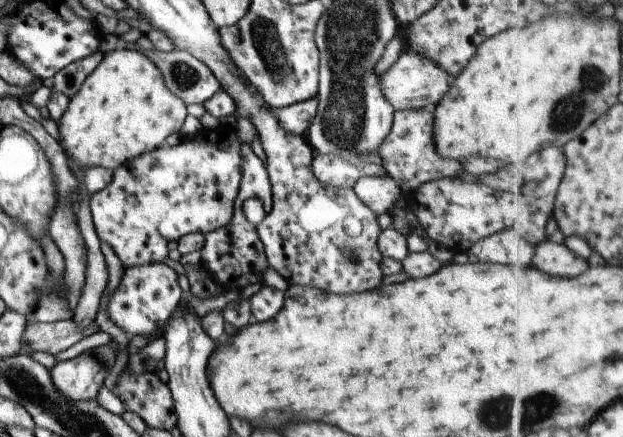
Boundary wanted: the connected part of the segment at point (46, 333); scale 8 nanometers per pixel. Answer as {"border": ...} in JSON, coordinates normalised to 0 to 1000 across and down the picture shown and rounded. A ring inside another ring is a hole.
{"border":[[[98,732],[88,739],[47,739],[37,757],[37,789],[34,808],[47,810],[56,803],[91,812],[124,780],[130,780],[149,762],[164,757],[161,746],[151,737],[143,748],[127,748],[117,732]]]}

